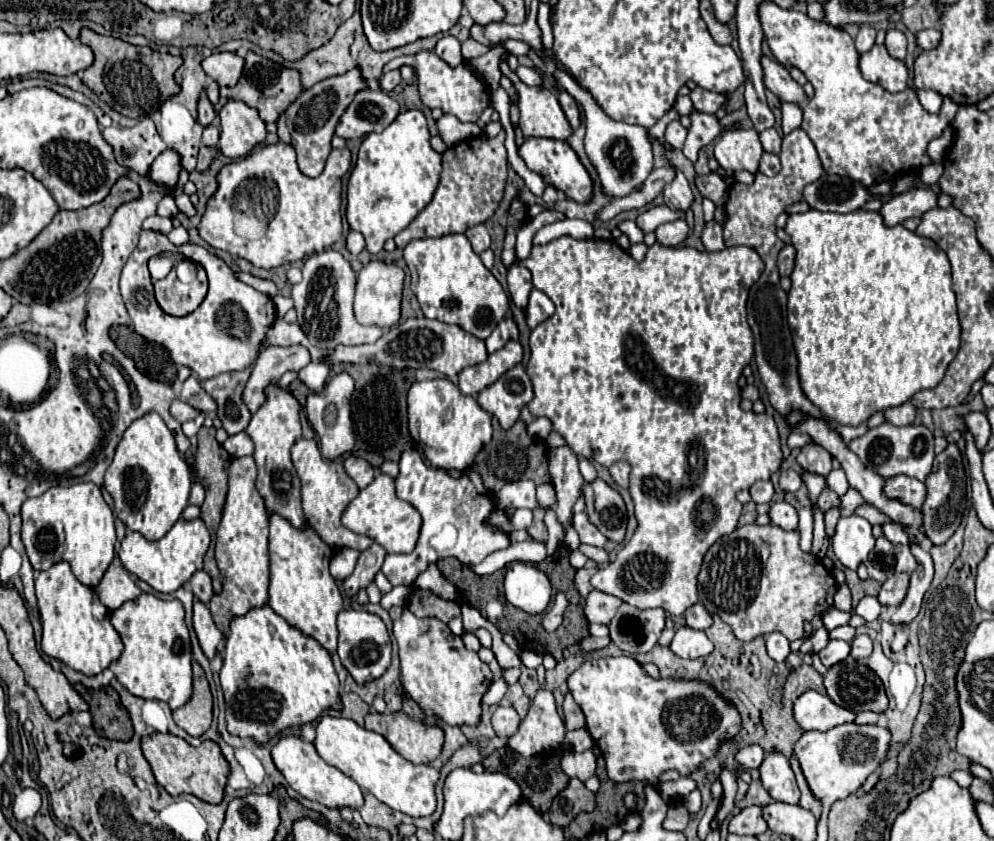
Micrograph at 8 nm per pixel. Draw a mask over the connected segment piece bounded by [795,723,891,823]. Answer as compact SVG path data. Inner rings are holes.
M845 723L831 731L805 731L795 743L795 757L807 777L813 795L821 801L822 815L818 823L827 823L829 809L835 801L855 793L865 779L883 763L891 743L887 727L879 725L857 725Z

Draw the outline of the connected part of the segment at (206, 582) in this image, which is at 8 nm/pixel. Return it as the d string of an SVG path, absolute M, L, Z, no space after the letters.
M195 571L195 575L189 579L191 583L191 591L193 595L201 601L201 603L209 603L213 597L213 587L211 587L211 577L205 571Z

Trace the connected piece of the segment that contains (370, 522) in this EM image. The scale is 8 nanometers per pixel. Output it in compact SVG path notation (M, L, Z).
M377 475L373 483L363 489L357 499L351 501L351 505L343 513L343 525L357 535L375 539L379 545L385 547L387 553L411 553L419 537L421 515L411 503L395 495L395 483L389 475Z

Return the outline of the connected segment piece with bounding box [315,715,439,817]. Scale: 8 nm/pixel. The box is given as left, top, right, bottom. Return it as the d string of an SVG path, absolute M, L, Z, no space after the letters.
M325 715L317 725L315 749L329 765L351 777L363 791L369 791L387 807L409 817L429 817L435 813L435 783L439 781L439 769L409 763L387 743L383 735L367 731L351 719Z

